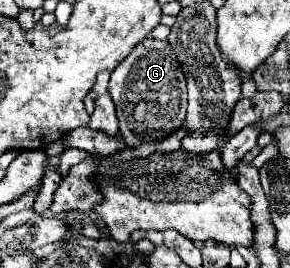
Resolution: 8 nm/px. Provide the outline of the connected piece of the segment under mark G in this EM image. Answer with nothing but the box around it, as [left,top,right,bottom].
[108,38,186,148]

